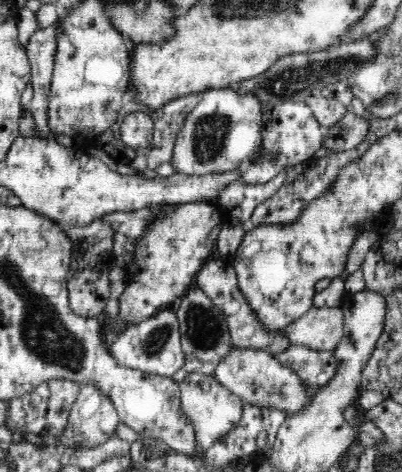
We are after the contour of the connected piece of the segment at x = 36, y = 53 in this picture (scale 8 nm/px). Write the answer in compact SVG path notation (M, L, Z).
M57 19L52 25L36 30L24 47L30 62L30 83L33 87L33 98L27 109L33 116L36 136L43 139L50 132L46 120L46 94L51 86L59 29L60 19Z

